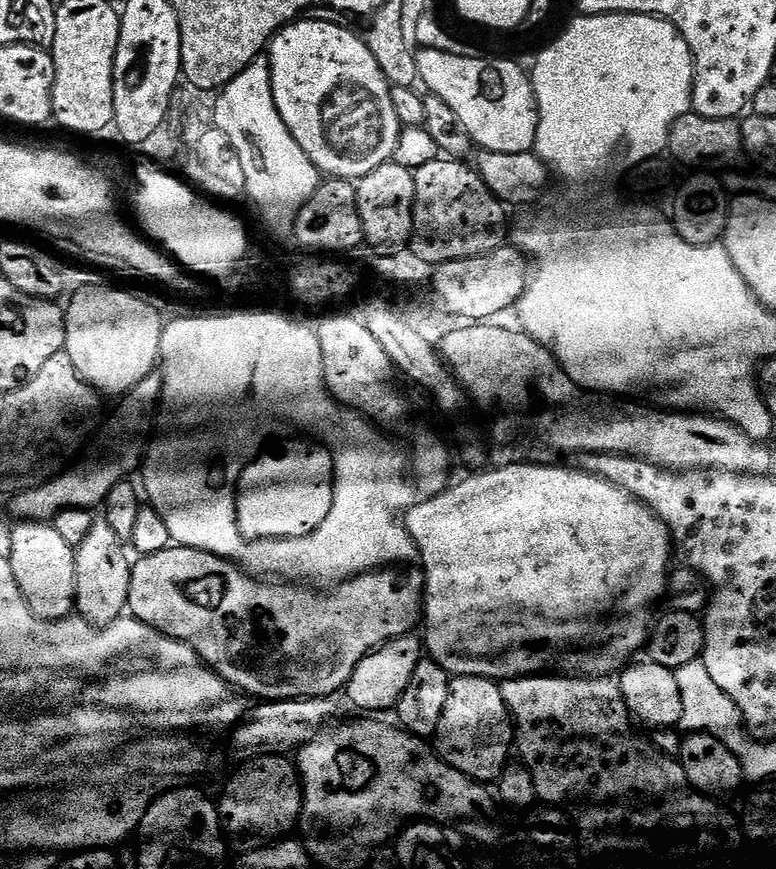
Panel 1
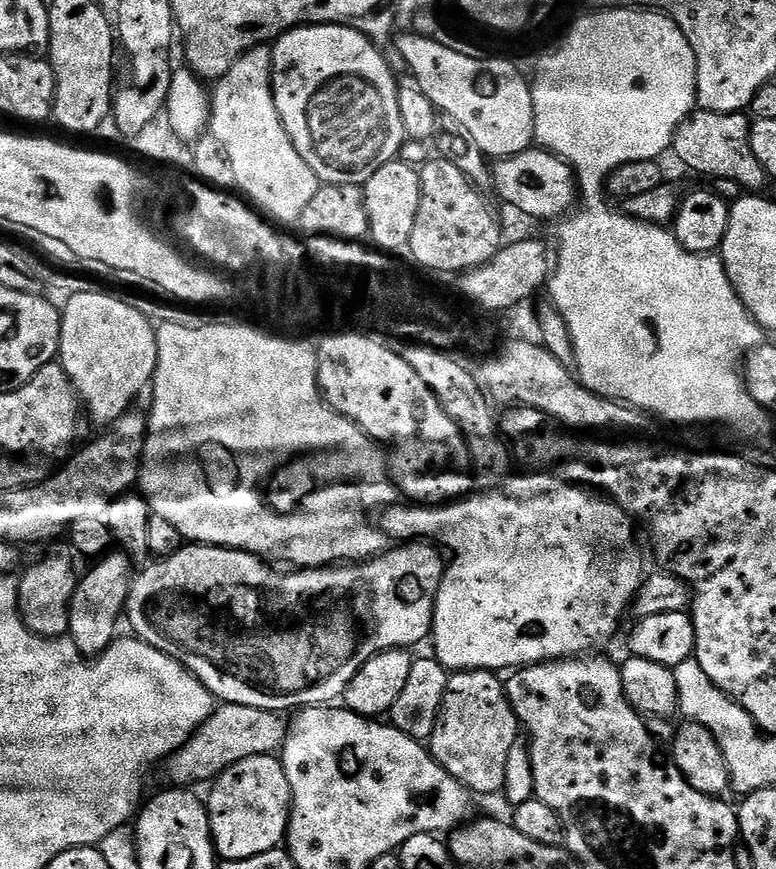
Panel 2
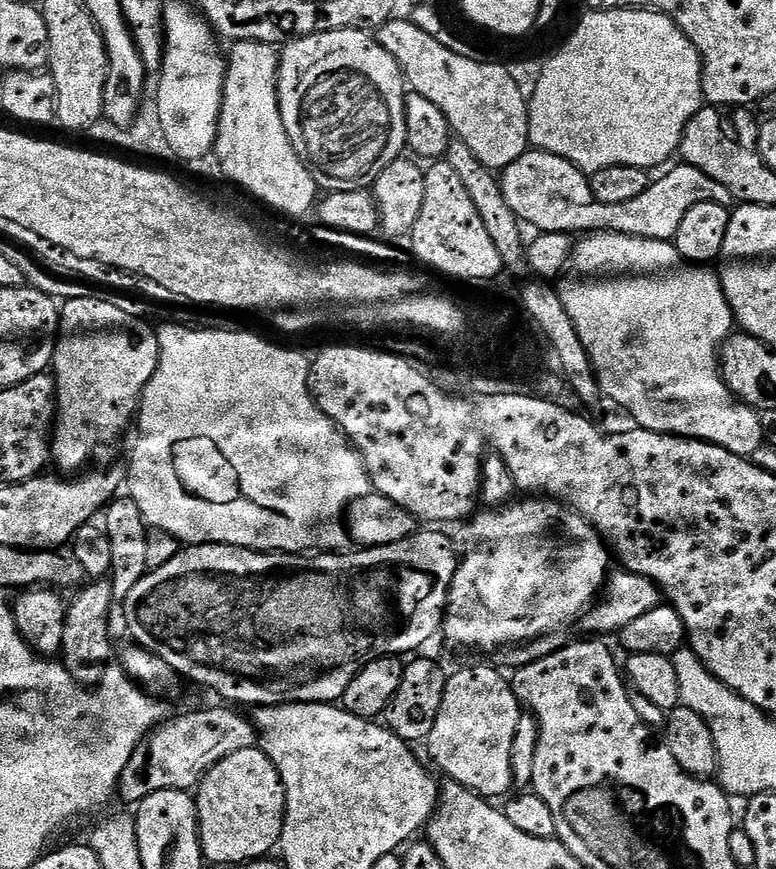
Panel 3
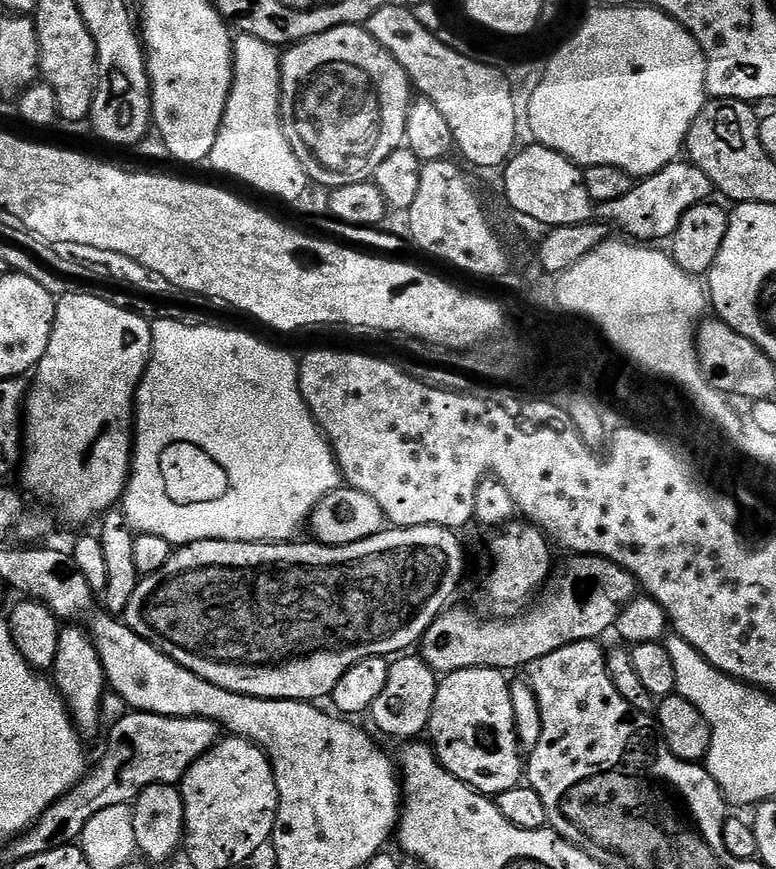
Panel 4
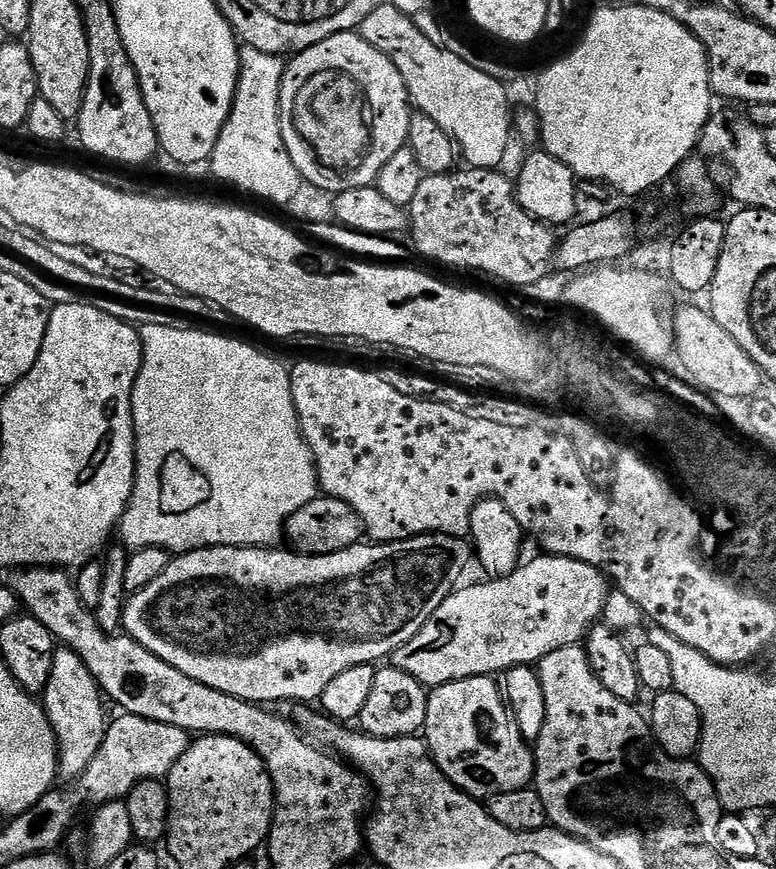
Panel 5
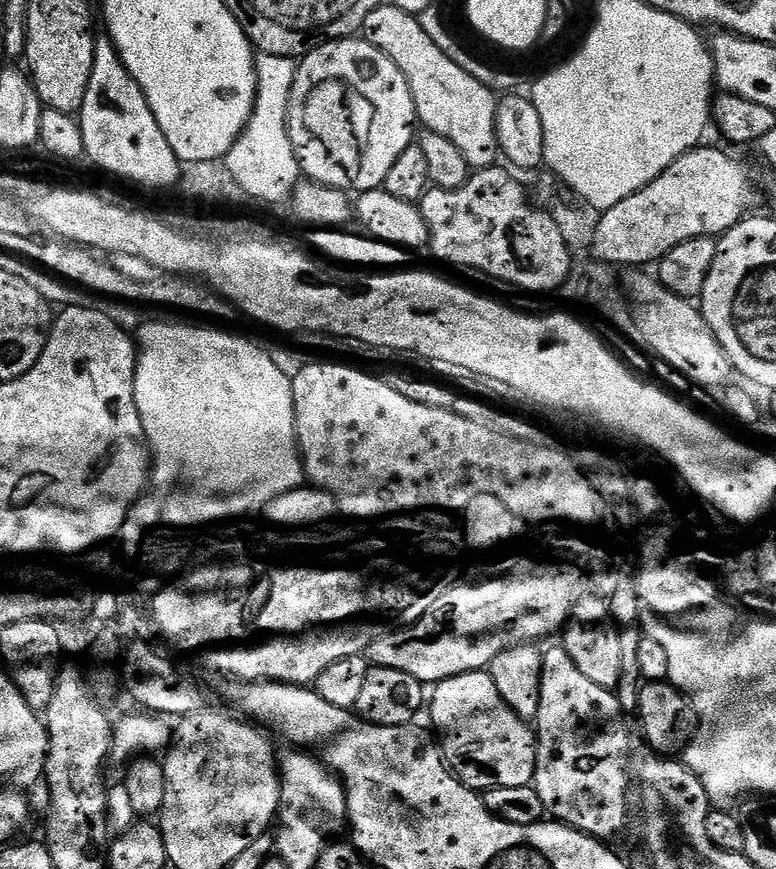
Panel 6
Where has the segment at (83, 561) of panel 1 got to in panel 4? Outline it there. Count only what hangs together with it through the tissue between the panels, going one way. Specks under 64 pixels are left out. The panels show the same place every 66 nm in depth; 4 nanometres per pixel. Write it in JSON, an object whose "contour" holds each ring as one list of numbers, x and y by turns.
{"contour":[[64,626,58,638,58,654,54,665,54,683,68,705,72,722,85,737,92,736,100,724,100,703,106,693,104,667,91,635,80,626]]}

